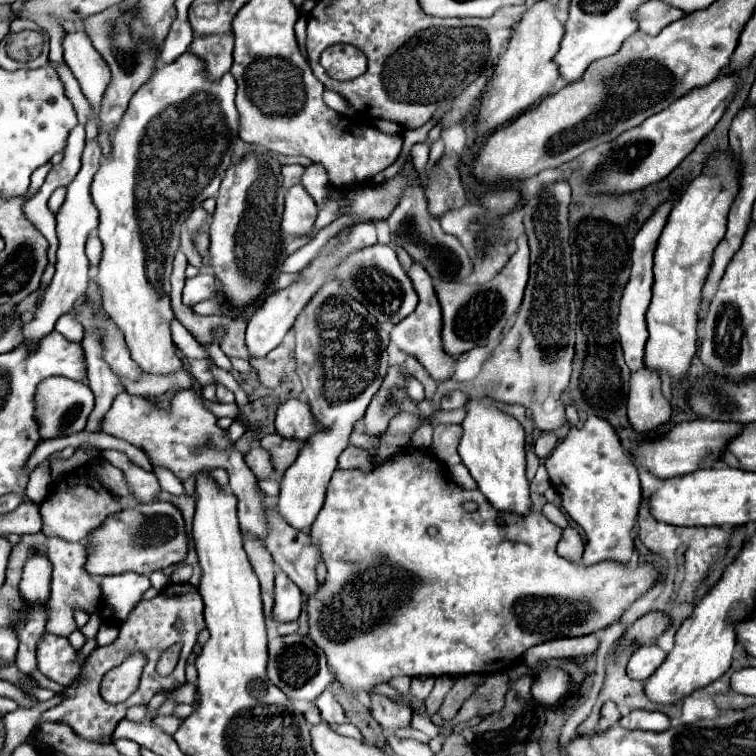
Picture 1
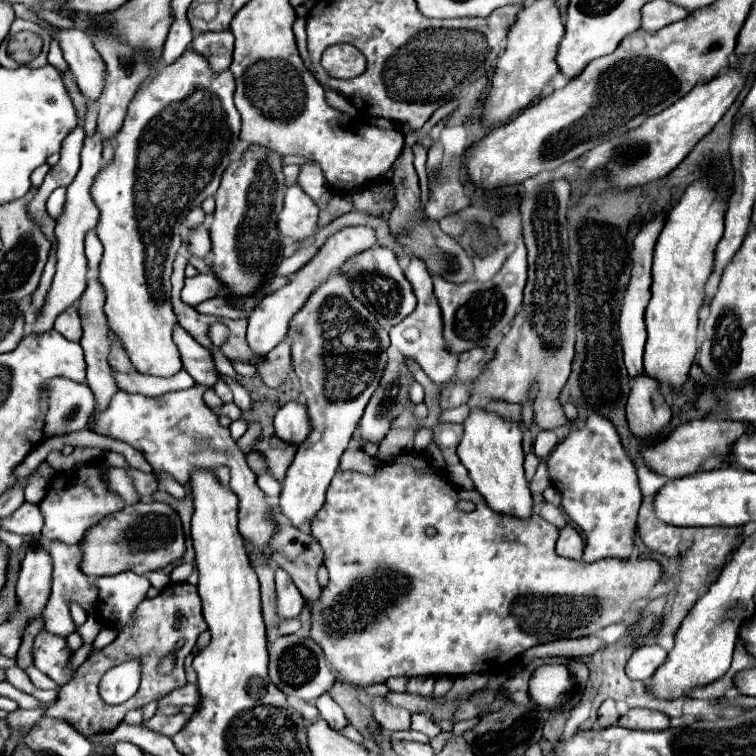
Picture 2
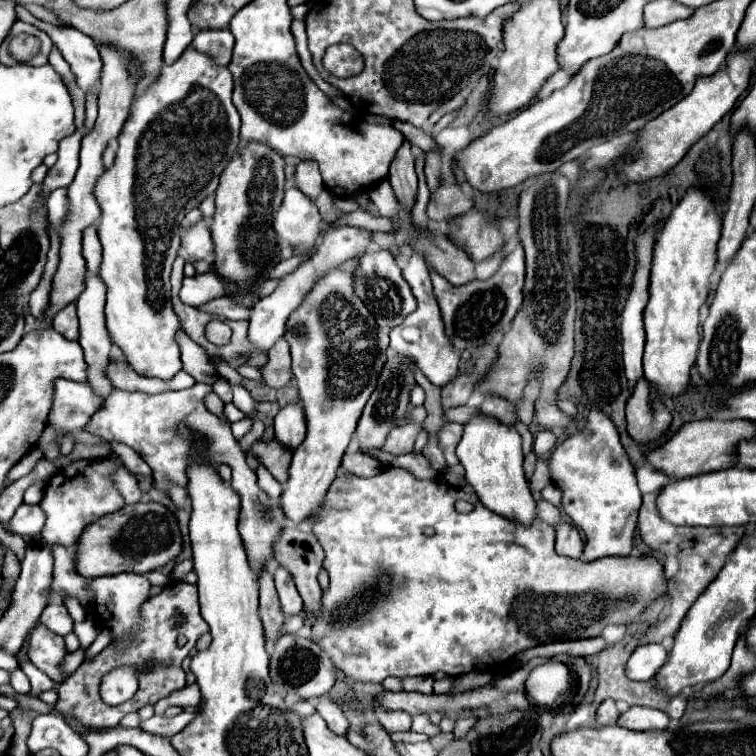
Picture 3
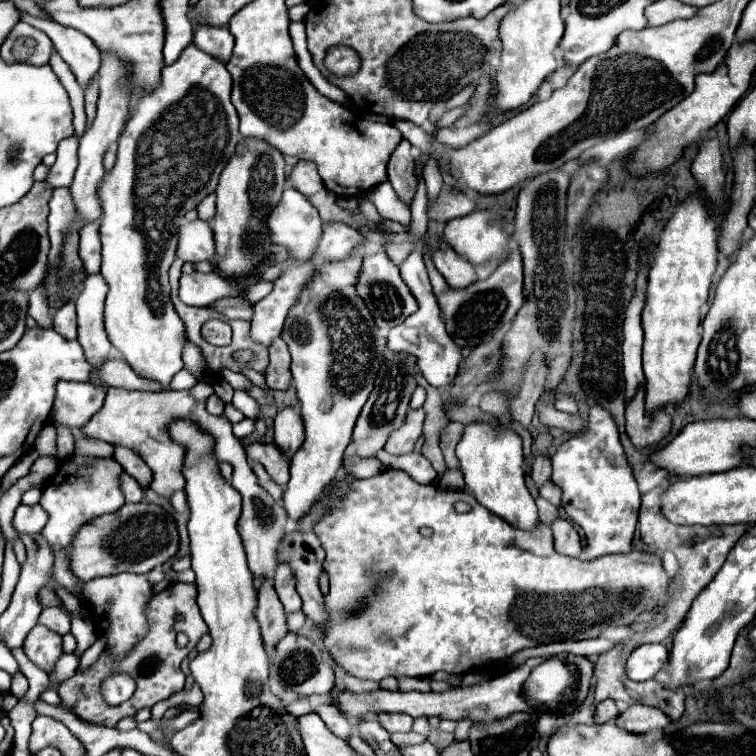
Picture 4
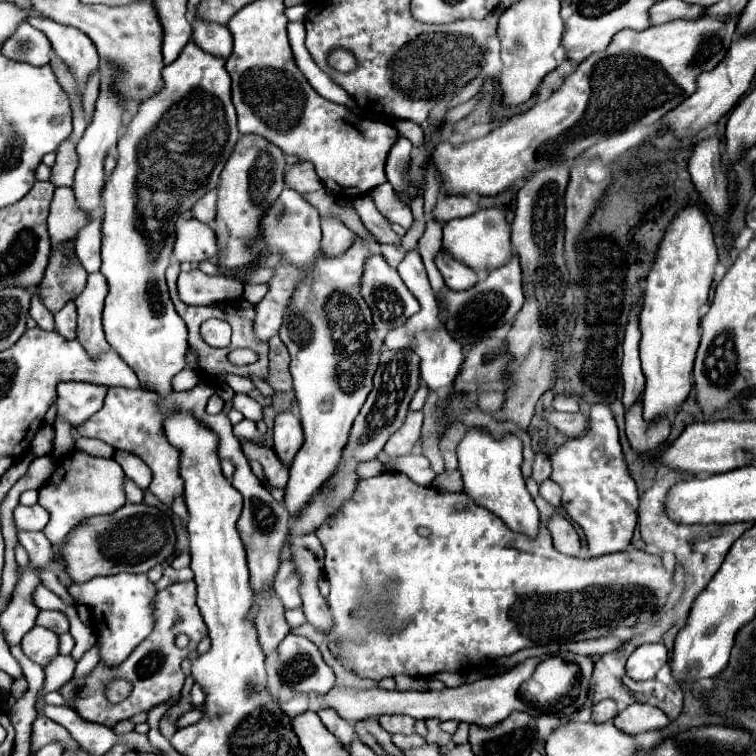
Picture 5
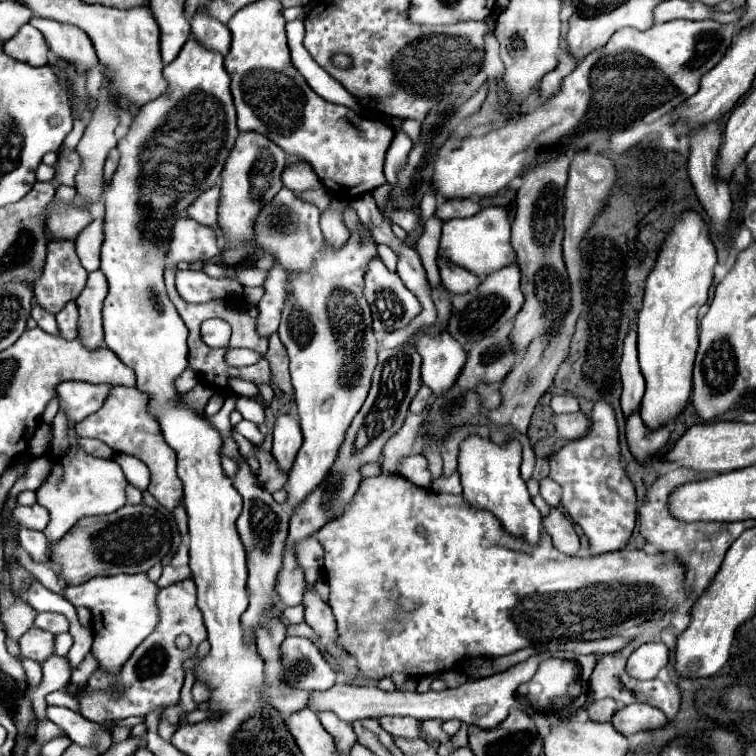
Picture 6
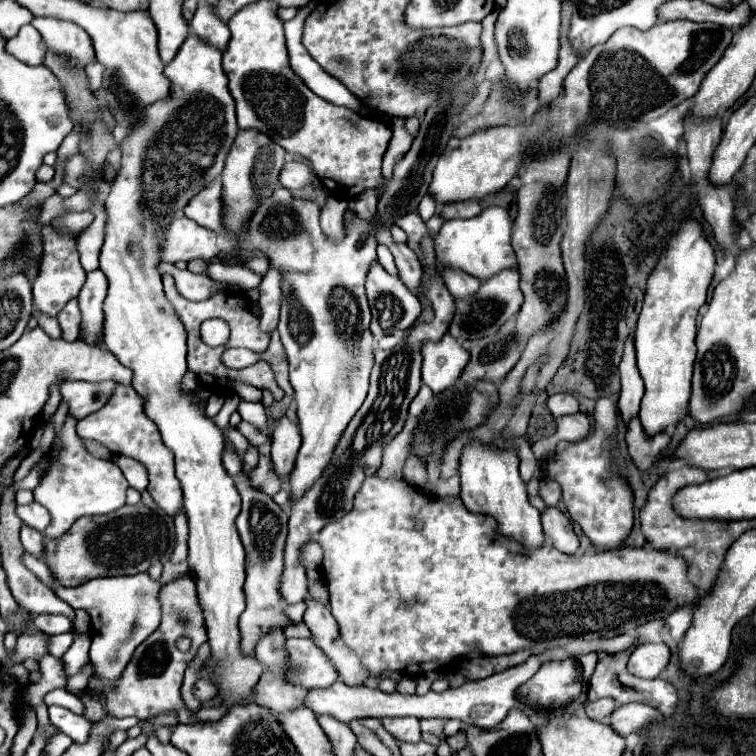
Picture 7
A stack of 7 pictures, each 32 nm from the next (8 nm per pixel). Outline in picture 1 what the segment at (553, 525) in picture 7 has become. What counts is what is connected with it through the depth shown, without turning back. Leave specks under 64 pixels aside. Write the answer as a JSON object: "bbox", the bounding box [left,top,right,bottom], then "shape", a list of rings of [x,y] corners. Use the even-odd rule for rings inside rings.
{"bbox":[558,528,584,562],"shape":[[[566,528],[562,532],[562,538],[558,542],[558,554],[562,558],[568,558],[572,562],[580,562],[582,560],[582,552],[584,552],[584,542],[580,538],[580,534],[574,528]]]}

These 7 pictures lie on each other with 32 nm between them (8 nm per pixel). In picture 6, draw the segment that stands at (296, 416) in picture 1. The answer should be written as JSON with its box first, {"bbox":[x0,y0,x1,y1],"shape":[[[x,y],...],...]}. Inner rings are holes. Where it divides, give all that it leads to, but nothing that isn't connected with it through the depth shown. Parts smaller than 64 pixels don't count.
{"bbox":[272,414,302,474],"shape":[[[290,414],[278,416],[276,426],[274,426],[272,456],[274,456],[274,460],[282,472],[288,474],[300,446],[302,446],[302,432],[300,432],[298,418],[294,418]]]}

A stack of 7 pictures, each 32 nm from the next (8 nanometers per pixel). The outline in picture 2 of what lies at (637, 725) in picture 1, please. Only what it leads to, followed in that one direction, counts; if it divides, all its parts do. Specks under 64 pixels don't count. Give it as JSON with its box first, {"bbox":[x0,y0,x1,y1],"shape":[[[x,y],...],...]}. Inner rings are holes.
{"bbox":[618,708,670,730],"shape":[[[632,708],[624,716],[620,716],[618,724],[630,730],[666,730],[670,726],[670,718],[658,710]]]}

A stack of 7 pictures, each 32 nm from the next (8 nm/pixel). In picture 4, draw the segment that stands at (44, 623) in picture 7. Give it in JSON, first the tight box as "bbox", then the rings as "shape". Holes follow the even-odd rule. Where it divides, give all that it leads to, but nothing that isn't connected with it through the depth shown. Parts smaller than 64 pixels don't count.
{"bbox":[38,608,70,634],"shape":[[[44,608],[38,622],[58,634],[70,632],[70,620],[68,620],[68,614],[64,612],[64,608]]]}

